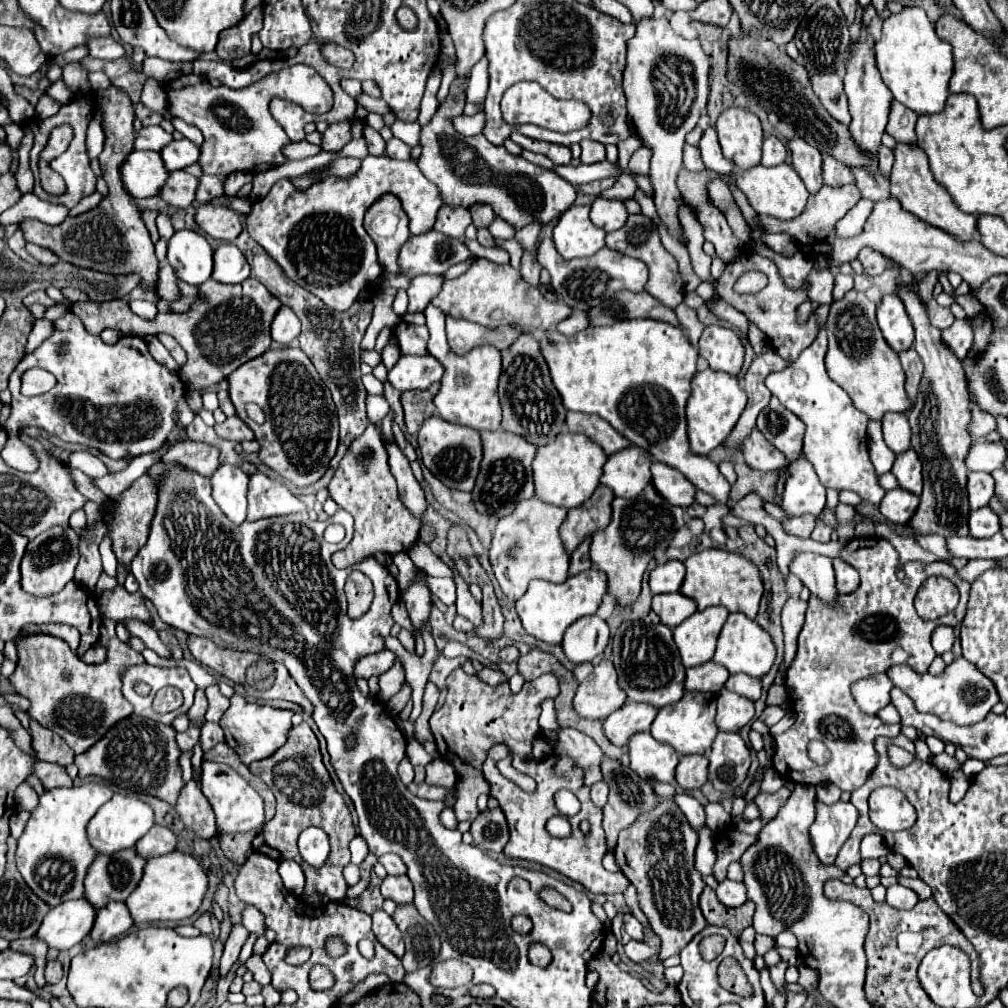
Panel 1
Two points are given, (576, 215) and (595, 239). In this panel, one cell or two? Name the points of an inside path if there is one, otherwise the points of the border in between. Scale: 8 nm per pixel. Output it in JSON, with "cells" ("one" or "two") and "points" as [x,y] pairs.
{"cells":"one","points":[[578,231]]}

